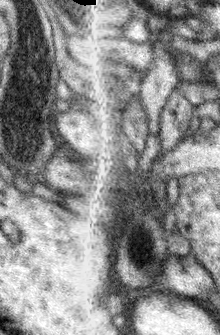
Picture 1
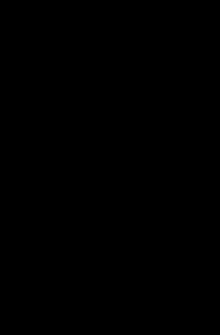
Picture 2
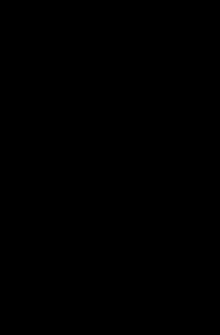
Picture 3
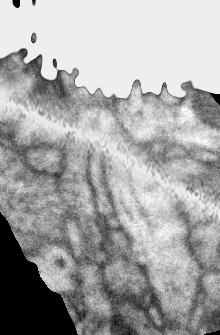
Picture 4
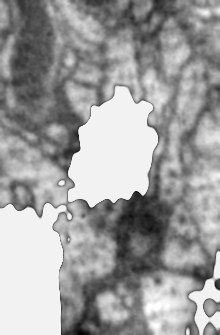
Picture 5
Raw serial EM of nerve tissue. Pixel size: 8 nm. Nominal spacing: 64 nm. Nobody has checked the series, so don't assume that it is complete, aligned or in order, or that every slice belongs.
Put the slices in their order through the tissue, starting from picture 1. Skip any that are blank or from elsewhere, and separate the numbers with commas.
1, 5, 4

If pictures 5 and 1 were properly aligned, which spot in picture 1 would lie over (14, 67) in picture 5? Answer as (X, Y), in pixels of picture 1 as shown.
(10, 101)

